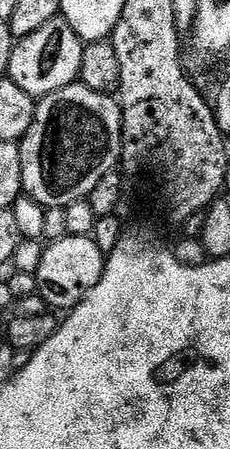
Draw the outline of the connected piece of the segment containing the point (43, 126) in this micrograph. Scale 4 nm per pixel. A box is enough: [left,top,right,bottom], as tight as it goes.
[19,82,124,210]

